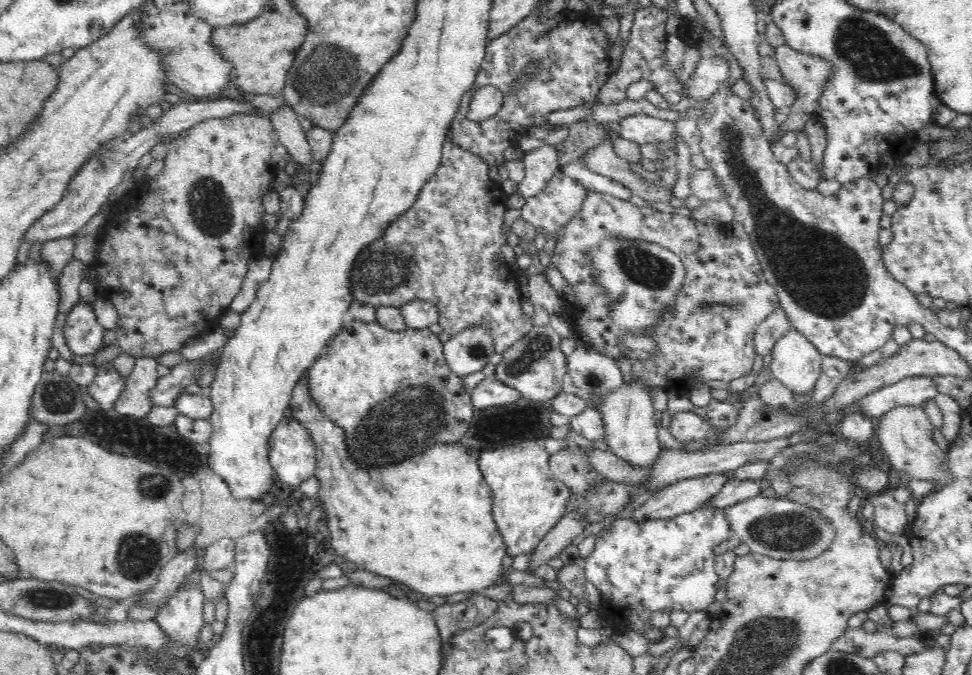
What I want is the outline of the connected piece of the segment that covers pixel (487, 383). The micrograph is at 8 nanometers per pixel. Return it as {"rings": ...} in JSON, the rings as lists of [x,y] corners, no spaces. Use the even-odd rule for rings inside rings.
{"rings":[[[484,378],[471,393],[471,402],[474,409],[482,410],[488,406],[500,406],[518,402],[521,395],[510,386],[503,384],[498,379]]]}

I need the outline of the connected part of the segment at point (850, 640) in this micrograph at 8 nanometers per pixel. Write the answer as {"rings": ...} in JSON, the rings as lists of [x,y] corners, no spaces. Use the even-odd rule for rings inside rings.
{"rings":[[[848,627],[831,648],[873,659],[876,654],[888,651],[898,652],[904,656],[913,655],[926,647],[928,646],[917,637],[898,638],[884,630],[872,633],[866,632],[862,627]]]}

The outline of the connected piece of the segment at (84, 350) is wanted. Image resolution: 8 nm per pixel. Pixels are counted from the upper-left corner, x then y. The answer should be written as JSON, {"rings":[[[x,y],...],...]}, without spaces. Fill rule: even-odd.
{"rings":[[[78,302],[68,312],[64,336],[75,355],[85,356],[104,347],[104,328],[98,323],[90,303]]]}

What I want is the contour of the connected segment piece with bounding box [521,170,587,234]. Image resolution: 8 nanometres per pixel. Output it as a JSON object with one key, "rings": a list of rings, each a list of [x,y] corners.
{"rings":[[[558,170],[542,192],[526,198],[521,217],[536,229],[555,234],[566,226],[567,220],[578,210],[586,191],[586,188]]]}

